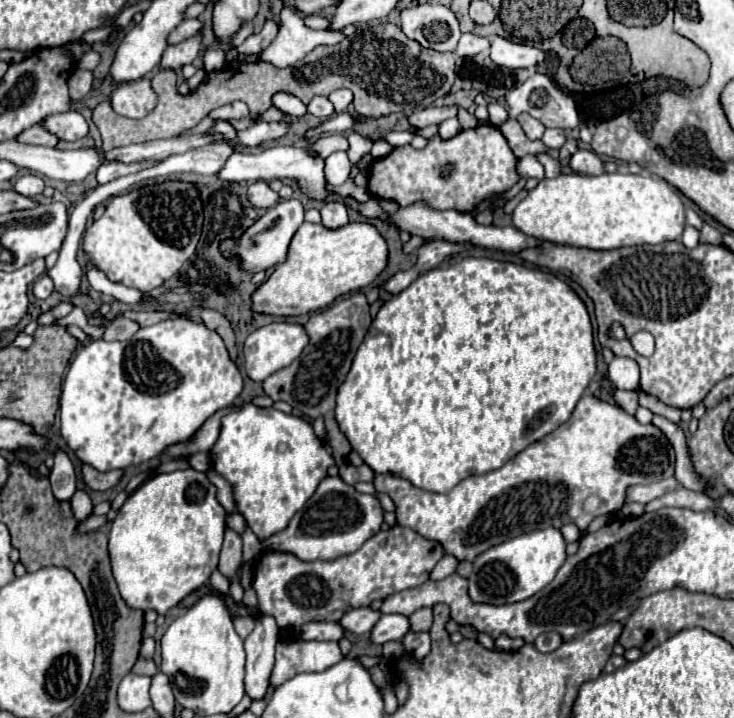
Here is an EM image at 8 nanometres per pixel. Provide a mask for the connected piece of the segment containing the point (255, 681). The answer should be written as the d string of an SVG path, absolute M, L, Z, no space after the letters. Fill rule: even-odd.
M261 616L255 624L255 630L245 638L245 692L251 700L263 700L267 696L277 640L279 626L271 616Z

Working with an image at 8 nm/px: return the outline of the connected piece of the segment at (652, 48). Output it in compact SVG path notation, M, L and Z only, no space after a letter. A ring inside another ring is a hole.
M669 12L661 24L647 26L647 28L629 28L615 22L611 16L591 16L587 18L593 22L597 36L617 36L627 44L627 52L631 56L631 74L637 80L645 80L651 76L665 76L673 78L689 88L699 88L709 78L709 58L707 54L695 46L691 40L679 36L673 30L673 14Z

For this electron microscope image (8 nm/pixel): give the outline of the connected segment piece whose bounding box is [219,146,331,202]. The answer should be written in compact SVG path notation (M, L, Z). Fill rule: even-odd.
M269 146L257 152L247 152L247 150L239 150L235 154L231 154L231 158L227 160L225 168L219 172L221 180L227 182L271 182L275 178L279 180L291 180L299 186L299 190L317 202L325 202L325 198L331 194L327 190L327 178L325 178L325 160L319 156L315 158L313 154L307 154L305 148L293 148L293 146Z

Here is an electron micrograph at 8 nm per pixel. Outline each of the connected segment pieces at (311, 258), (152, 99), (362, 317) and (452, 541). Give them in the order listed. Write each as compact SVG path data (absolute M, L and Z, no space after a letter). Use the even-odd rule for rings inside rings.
M303 222L291 238L287 258L251 294L251 308L253 312L273 316L303 316L329 306L343 294L371 284L385 264L387 244L371 224L355 222L329 230L321 224Z
M147 78L119 84L111 94L113 110L127 118L143 118L149 110L155 108L157 96L151 90Z
M363 292L337 300L323 312L315 312L309 318L309 322L305 324L305 330L309 334L309 346L303 348L303 352L299 356L301 360L297 358L291 366L271 374L263 382L265 394L269 394L271 400L289 402L299 414L305 414L309 418L317 418L317 416L333 410L337 388L345 380L345 376L351 368L353 356L355 356L359 344L363 342L369 324L371 324L369 302Z
M585 394L577 402L571 418L563 422L563 426L559 426L555 432L547 434L539 442L519 452L499 470L481 476L469 476L445 494L415 488L411 482L393 474L377 474L373 484L377 492L387 492L393 498L397 506L399 526L409 526L421 536L439 542L445 554L455 556L459 562L461 560L473 562L479 554L483 554L491 546L503 544L519 534L543 530L547 526L559 530L565 524L577 524L581 530L585 530L595 516L617 512L625 504L629 486L659 482L671 478L673 474L675 474L675 450L657 426L641 424L621 406ZM589 496L597 496L601 504L597 512L587 514L583 510L583 504Z

